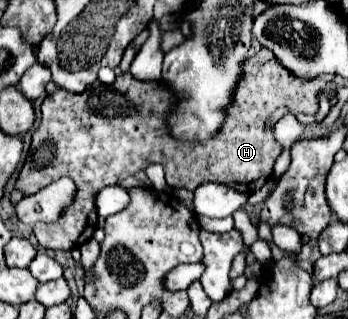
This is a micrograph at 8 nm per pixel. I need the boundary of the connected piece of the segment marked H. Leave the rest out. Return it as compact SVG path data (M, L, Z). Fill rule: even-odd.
M262 48L256 56L244 62L244 76L238 82L234 102L228 108L224 130L208 142L180 142L168 134L166 116L176 98L162 82L140 82L128 72L120 74L112 86L94 82L82 94L56 90L42 102L42 120L32 134L28 162L22 166L16 190L22 194L36 194L50 182L72 176L78 186L78 196L62 213L57 223L38 222L33 233L40 246L54 250L70 250L82 246L92 238L98 222L94 196L100 188L118 184L148 166L148 152L152 164L160 162L166 172L166 182L172 188L194 190L206 182L218 182L242 192L256 192L270 178L282 146L274 142L272 132L264 132L266 118L278 108L288 106L294 114L316 114L318 92L332 82L332 74L324 74L314 82L292 78L274 54ZM160 128L160 132L158 132Z

